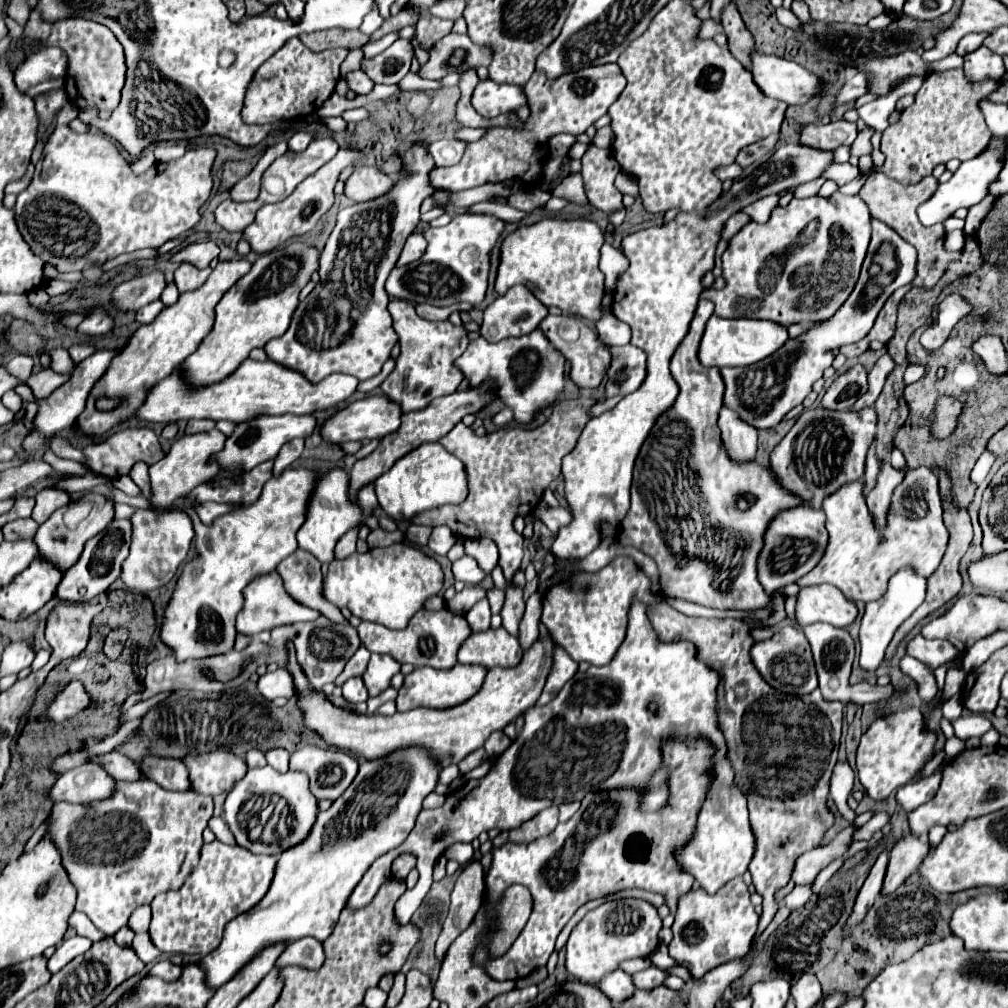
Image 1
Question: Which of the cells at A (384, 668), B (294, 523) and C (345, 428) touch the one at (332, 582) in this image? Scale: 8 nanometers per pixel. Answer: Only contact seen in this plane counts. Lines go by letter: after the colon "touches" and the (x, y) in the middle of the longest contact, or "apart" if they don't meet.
A: apart
B: apart
C: apart

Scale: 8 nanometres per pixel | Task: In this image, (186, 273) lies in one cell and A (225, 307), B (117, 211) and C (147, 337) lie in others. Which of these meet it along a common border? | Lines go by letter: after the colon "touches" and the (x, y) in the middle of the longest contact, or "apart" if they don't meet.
A: apart
B: apart
C: touches (199, 285)

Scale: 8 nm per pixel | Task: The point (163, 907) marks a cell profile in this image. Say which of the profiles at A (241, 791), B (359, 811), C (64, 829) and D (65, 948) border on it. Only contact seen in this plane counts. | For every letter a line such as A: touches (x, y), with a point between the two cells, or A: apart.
A: touches (254, 852)
B: touches (247, 911)
C: touches (183, 881)
D: apart

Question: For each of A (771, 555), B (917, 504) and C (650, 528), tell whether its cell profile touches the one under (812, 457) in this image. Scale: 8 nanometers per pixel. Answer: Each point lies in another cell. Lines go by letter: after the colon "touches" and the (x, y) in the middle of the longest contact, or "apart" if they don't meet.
A: touches (813, 506)
B: touches (838, 489)
C: touches (785, 486)

